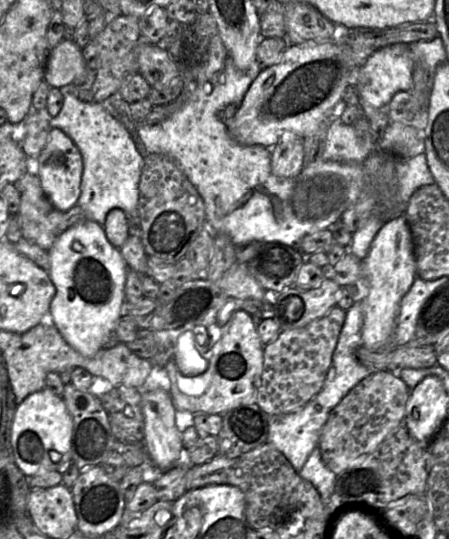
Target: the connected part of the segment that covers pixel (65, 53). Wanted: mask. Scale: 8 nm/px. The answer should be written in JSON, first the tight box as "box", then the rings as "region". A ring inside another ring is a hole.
{"box":[44,39,93,88],"region":[[[63,39],[48,54],[44,80],[55,88],[67,84],[92,80],[93,71],[88,68],[82,48],[75,41]]]}

